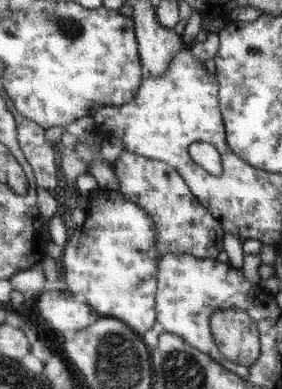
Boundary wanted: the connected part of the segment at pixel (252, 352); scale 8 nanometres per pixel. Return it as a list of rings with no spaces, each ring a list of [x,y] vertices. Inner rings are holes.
[[[219,309],[211,316],[211,329],[215,344],[223,356],[238,365],[252,365],[260,355],[259,328],[257,323],[243,309]]]

